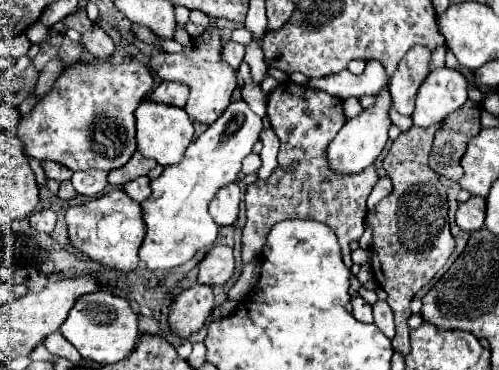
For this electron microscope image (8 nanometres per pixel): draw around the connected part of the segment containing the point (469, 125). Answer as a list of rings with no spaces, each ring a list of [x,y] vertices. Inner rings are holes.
[[[466,100],[462,108],[444,120],[444,128],[436,132],[434,148],[430,154],[432,168],[450,180],[460,180],[464,174],[460,168],[460,158],[466,152],[468,140],[480,130],[480,108],[474,106],[472,100]]]

